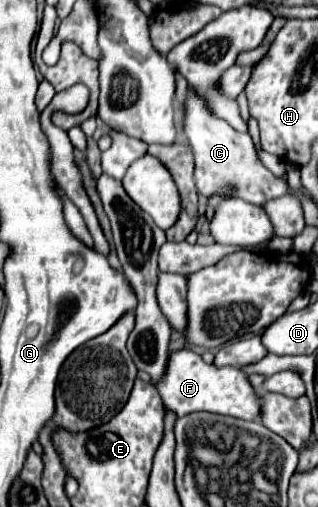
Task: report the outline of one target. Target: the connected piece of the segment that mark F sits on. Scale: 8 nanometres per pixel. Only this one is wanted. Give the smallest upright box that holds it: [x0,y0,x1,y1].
[154,349,260,421]

